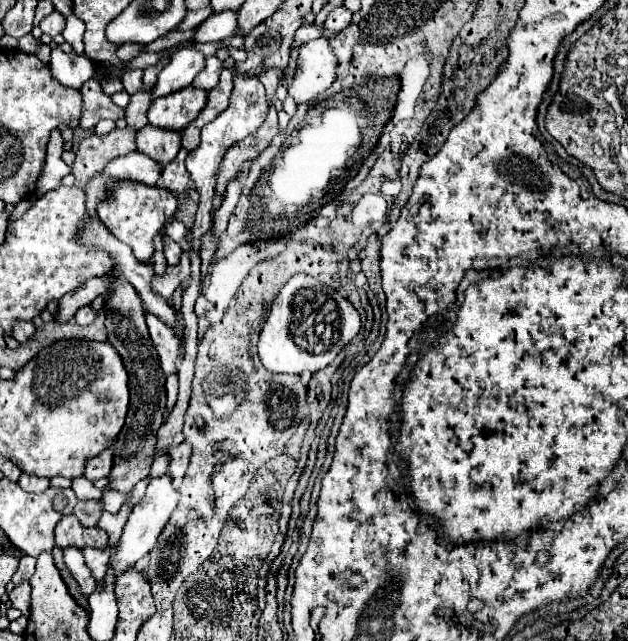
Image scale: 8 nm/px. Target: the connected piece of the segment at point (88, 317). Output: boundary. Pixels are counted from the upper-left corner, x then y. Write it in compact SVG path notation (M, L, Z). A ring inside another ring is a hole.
M85 306L85 308L79 308L75 318L73 318L79 326L89 326L93 320L95 320L95 312L91 310L91 306Z

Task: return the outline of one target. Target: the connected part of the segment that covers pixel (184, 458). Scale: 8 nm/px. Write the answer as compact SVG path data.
M181 442L169 448L169 470L167 474L171 476L173 482L179 482L189 466L189 444Z

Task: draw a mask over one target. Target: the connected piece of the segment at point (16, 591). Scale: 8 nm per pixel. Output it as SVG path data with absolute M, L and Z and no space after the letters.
M19 582L11 592L9 592L9 600L11 600L11 606L21 610L23 616L29 618L29 610L31 610L31 586L29 582Z

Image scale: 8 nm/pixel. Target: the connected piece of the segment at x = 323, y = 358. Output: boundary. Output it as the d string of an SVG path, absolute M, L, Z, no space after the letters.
M301 272L289 278L289 282L279 290L279 294L271 304L269 316L261 328L259 342L257 342L259 360L269 372L301 374L303 370L309 370L311 374L315 374L321 368L325 368L329 362L333 362L333 358L343 350L343 346L357 336L359 328L361 328L359 312L353 308L353 304L347 298L343 298L337 290L325 286L317 278Z

